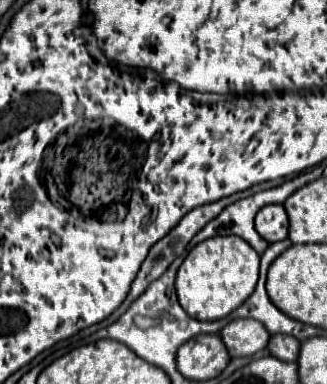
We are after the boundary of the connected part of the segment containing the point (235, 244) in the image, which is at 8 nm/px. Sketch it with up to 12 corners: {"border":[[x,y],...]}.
{"border":[[198,243],[176,275],[182,309],[224,319],[252,295],[258,253]]}

